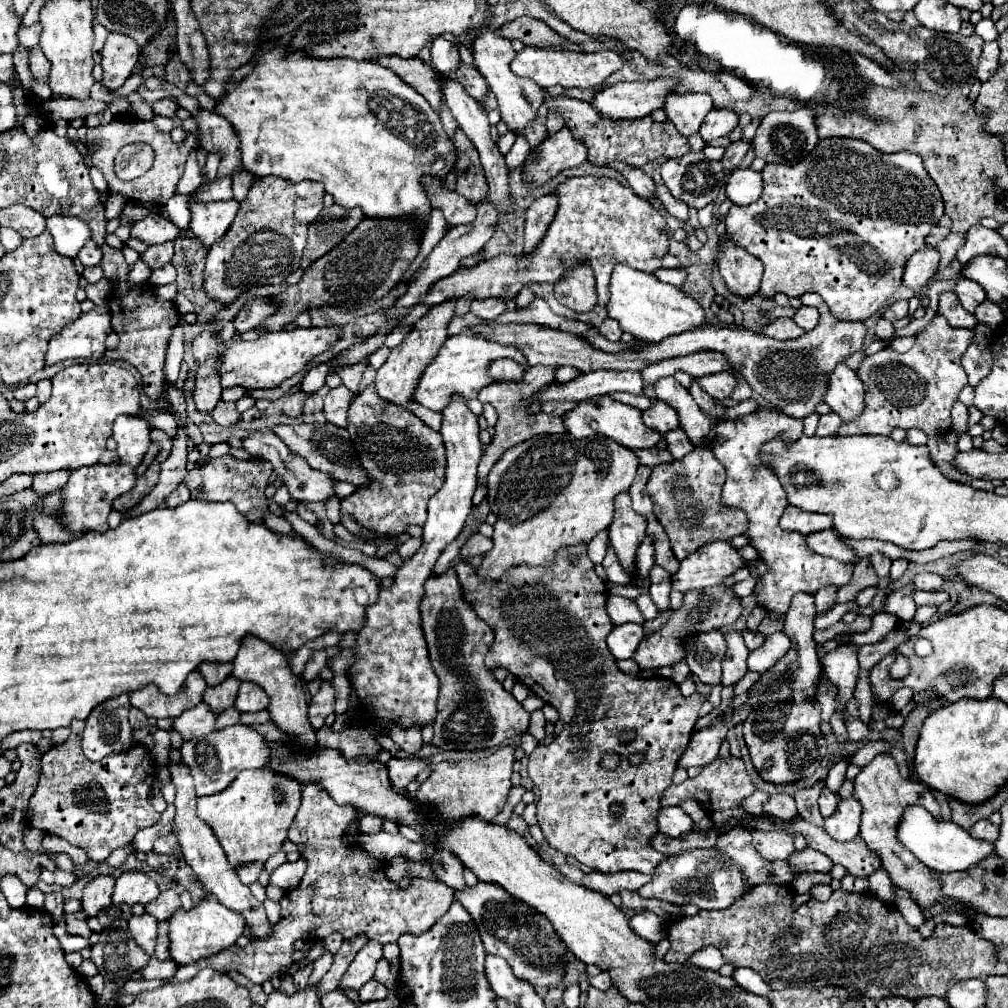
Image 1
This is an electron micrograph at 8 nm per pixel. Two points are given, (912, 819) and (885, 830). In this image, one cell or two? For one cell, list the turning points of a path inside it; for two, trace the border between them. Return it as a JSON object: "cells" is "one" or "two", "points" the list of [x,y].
{"cells":"two","points":[[909,851],[904,849],[904,846],[896,837],[896,827],[899,825],[904,809],[910,805],[919,805],[926,808],[933,816],[940,817]]}

